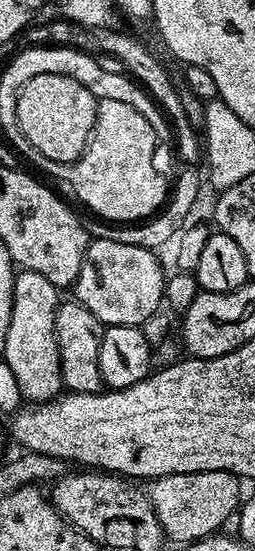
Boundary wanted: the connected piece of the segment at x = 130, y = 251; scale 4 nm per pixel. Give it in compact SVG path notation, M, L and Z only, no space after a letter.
M91 239L86 247L84 262L73 295L103 326L133 324L142 326L164 304L167 273L162 273L162 264L153 251L108 239Z

